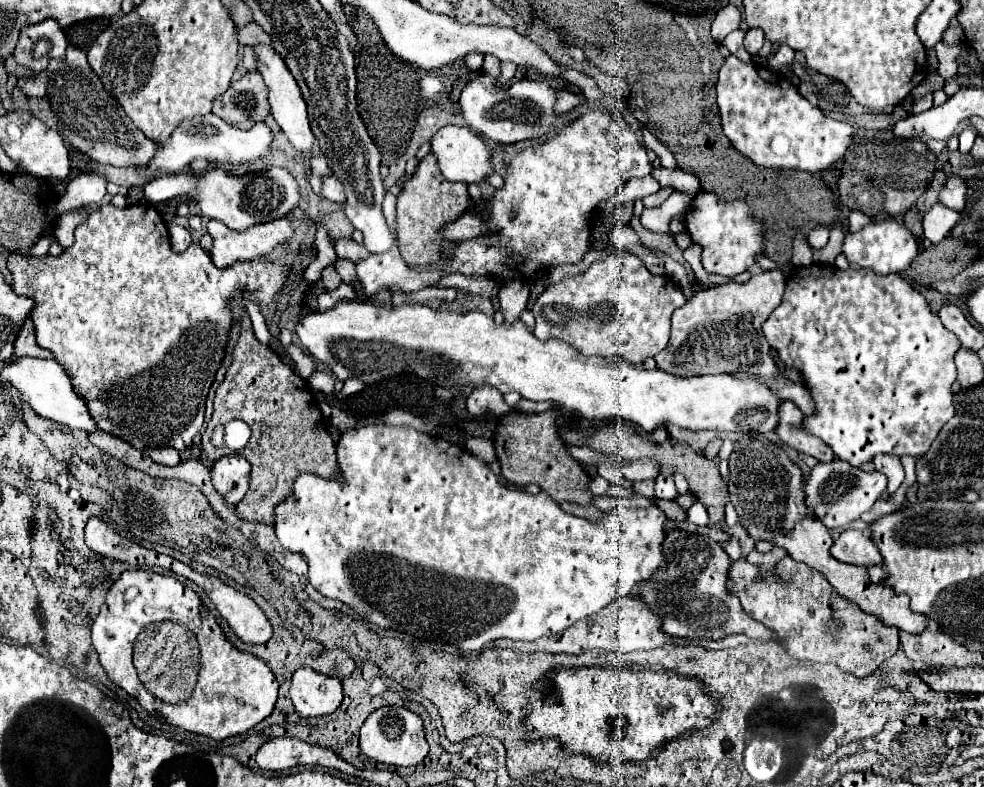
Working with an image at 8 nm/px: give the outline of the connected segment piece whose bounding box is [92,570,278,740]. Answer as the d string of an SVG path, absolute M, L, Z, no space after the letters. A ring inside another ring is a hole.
M126 570L126 572L122 572L122 576L108 590L106 602L92 624L92 646L96 648L96 652L100 656L102 668L106 670L108 678L116 686L126 690L130 696L134 696L148 714L160 714L160 716L168 718L168 724L182 728L186 732L202 734L202 736L208 736L212 740L224 740L224 738L248 732L258 722L268 718L274 710L276 696L278 696L278 682L272 676L272 672L266 668L266 664L252 654L238 652L236 648L232 648L232 644L224 638L220 626L216 624L214 616L202 606L198 594L192 592L190 588L182 586L172 576L162 576L162 574L150 572L150 570ZM164 620L178 622L178 624L190 628L196 634L198 644L200 644L198 682L196 682L196 688L192 692L192 700L188 700L188 704L180 704L180 708L172 708L172 704L160 704L160 700L152 700L152 696L148 696L148 692L144 692L144 688L140 688L140 680L136 680L136 668L132 668L132 644L134 644L136 636L140 634L140 630L144 626L148 626L152 622L164 622Z

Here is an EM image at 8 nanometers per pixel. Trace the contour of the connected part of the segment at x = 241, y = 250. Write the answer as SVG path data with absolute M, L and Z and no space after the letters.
M286 218L268 222L268 224L258 224L256 228L248 228L248 232L230 230L228 226L224 226L222 222L216 222L216 220L210 220L206 228L208 228L208 232L210 232L212 240L214 240L210 256L212 256L214 266L220 268L220 270L226 270L226 268L230 268L236 262L250 262L256 256L282 254L284 248L286 248L286 244L294 238L294 228L292 228L290 220L286 220Z

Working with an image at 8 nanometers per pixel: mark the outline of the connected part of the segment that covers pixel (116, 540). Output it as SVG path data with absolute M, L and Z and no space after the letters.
M92 518L86 524L86 546L100 556L120 560L126 564L128 562L132 564L132 558L136 556L134 550L144 552L144 548L138 548L138 544L124 540L122 536L118 536L110 526L106 526L98 518Z

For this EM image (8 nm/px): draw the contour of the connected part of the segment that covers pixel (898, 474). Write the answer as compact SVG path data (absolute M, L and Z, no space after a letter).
M880 454L874 458L874 466L888 478L888 492L894 494L894 490L902 484L904 480L904 468L896 456Z

